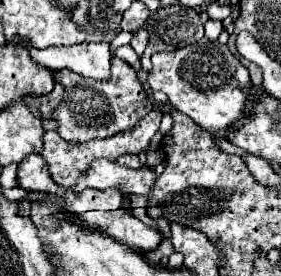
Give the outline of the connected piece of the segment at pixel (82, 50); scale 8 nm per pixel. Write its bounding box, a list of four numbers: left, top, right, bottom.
[17,38,111,80]

